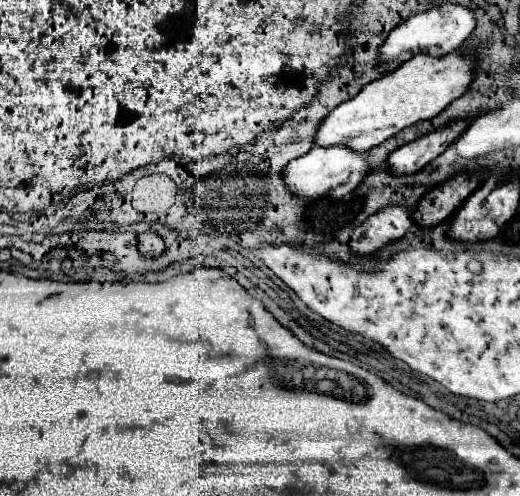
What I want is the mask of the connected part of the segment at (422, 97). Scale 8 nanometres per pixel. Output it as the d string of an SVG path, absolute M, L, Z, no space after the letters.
M459 49L443 57L417 55L397 71L367 83L357 97L335 107L319 125L313 145L345 145L351 151L369 151L401 129L415 125L417 121L433 119L449 101L465 93L469 79L473 79L473 55L465 55Z

